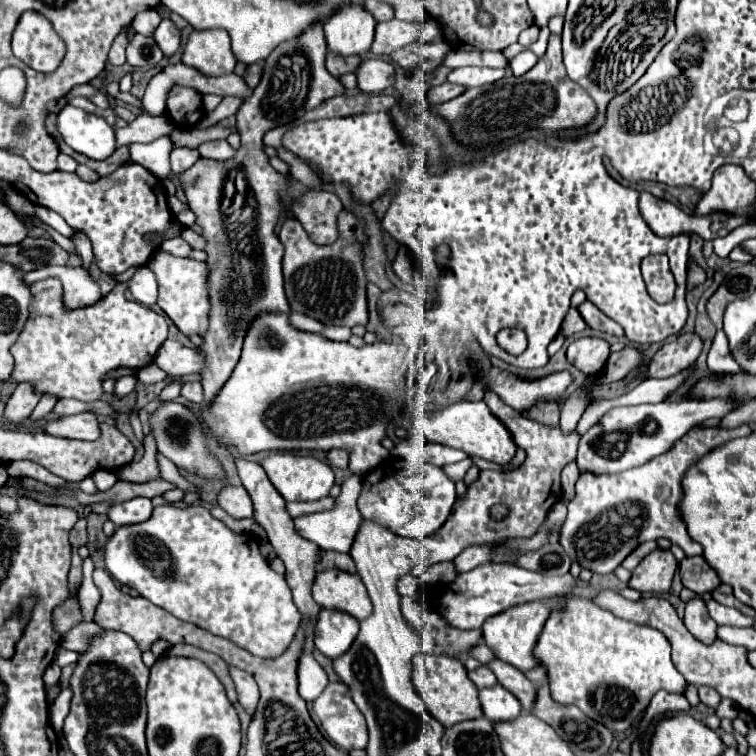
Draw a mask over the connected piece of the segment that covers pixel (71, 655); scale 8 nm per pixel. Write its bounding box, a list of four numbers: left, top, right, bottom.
[53,646,78,668]

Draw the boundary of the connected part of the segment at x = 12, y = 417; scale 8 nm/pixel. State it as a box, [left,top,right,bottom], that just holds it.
[5,384,41,424]

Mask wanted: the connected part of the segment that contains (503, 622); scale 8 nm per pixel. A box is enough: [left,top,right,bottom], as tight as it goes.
[483,600,551,672]

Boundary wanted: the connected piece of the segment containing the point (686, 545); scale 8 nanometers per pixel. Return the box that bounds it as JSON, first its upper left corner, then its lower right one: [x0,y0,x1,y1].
[561,426,751,574]

